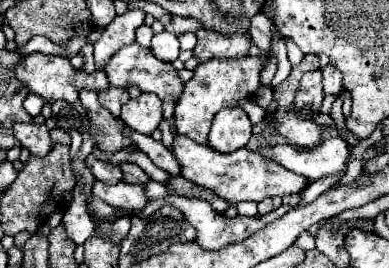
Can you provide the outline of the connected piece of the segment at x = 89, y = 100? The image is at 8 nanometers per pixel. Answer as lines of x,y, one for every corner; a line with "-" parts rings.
79,91
79,101
87,109
87,117
91,119
89,135
95,139
97,147
107,153
121,151
125,147
133,147
133,143
121,133
123,123
115,119
105,107
99,105
95,91

